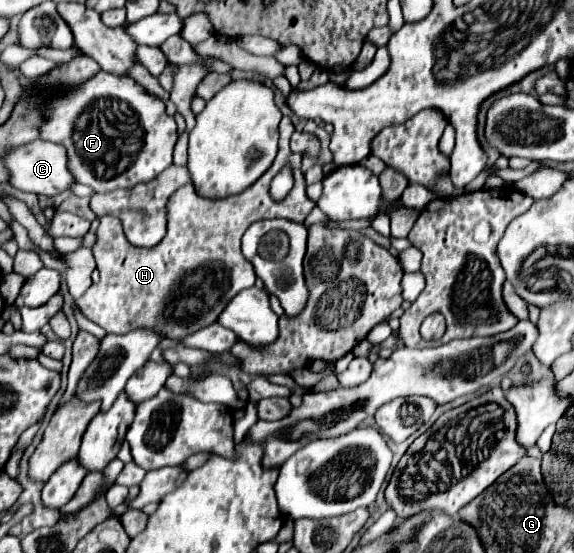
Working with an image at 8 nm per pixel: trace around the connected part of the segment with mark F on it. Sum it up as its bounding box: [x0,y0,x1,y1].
[39,70,179,194]

